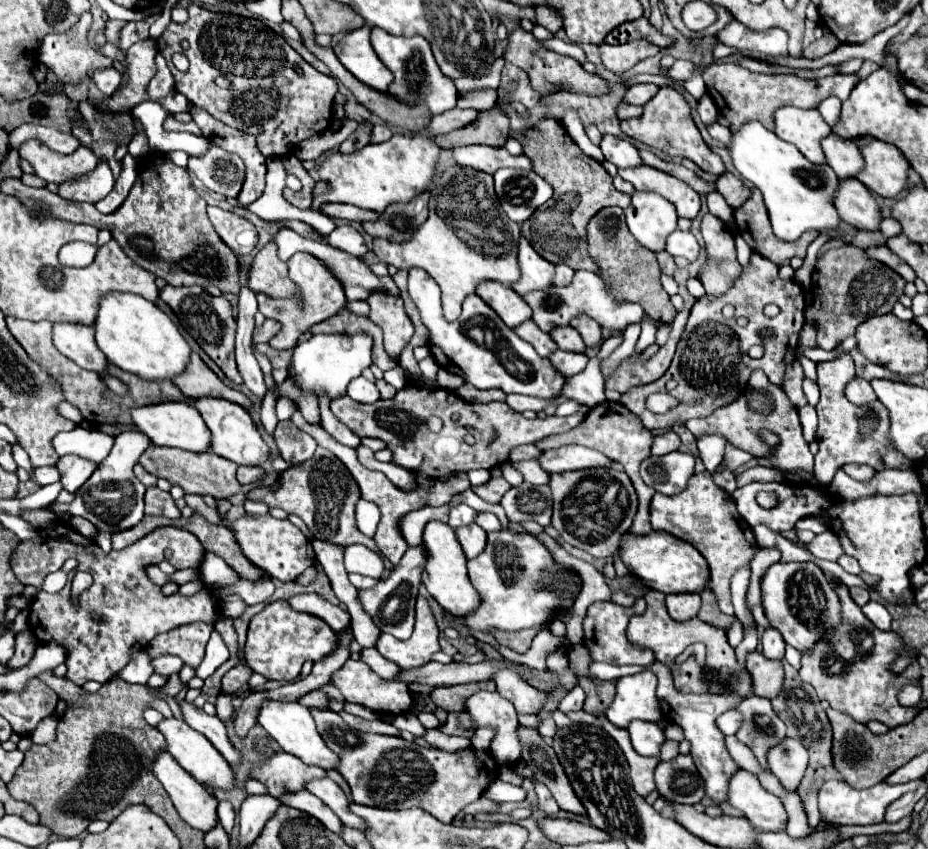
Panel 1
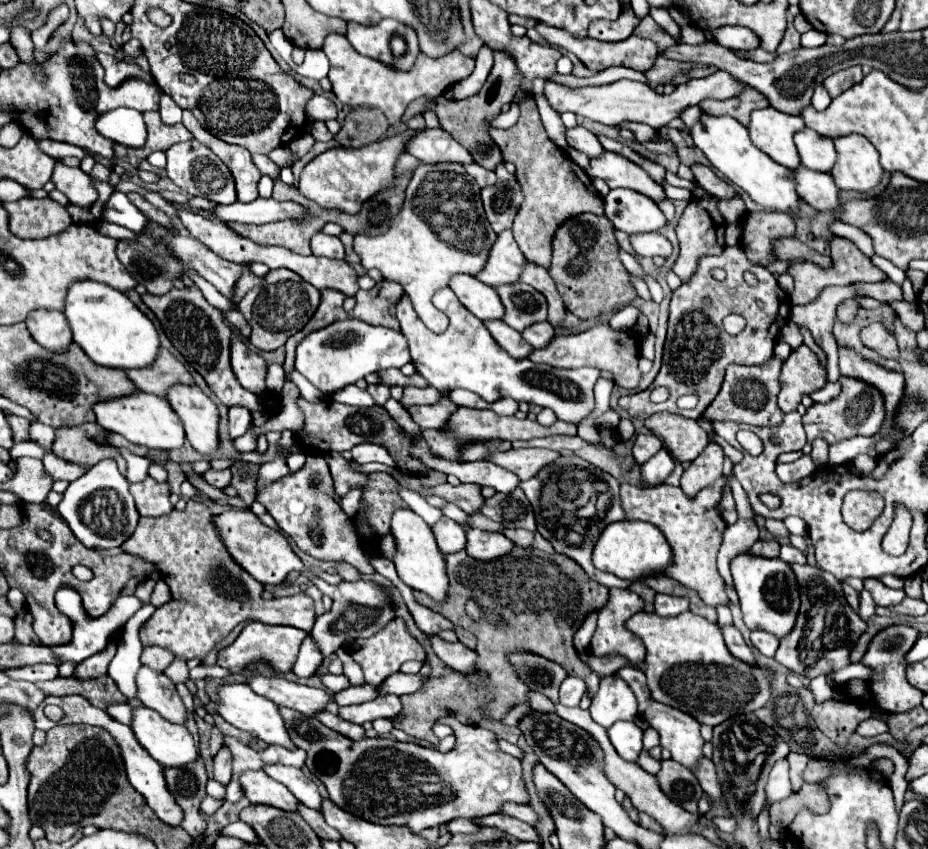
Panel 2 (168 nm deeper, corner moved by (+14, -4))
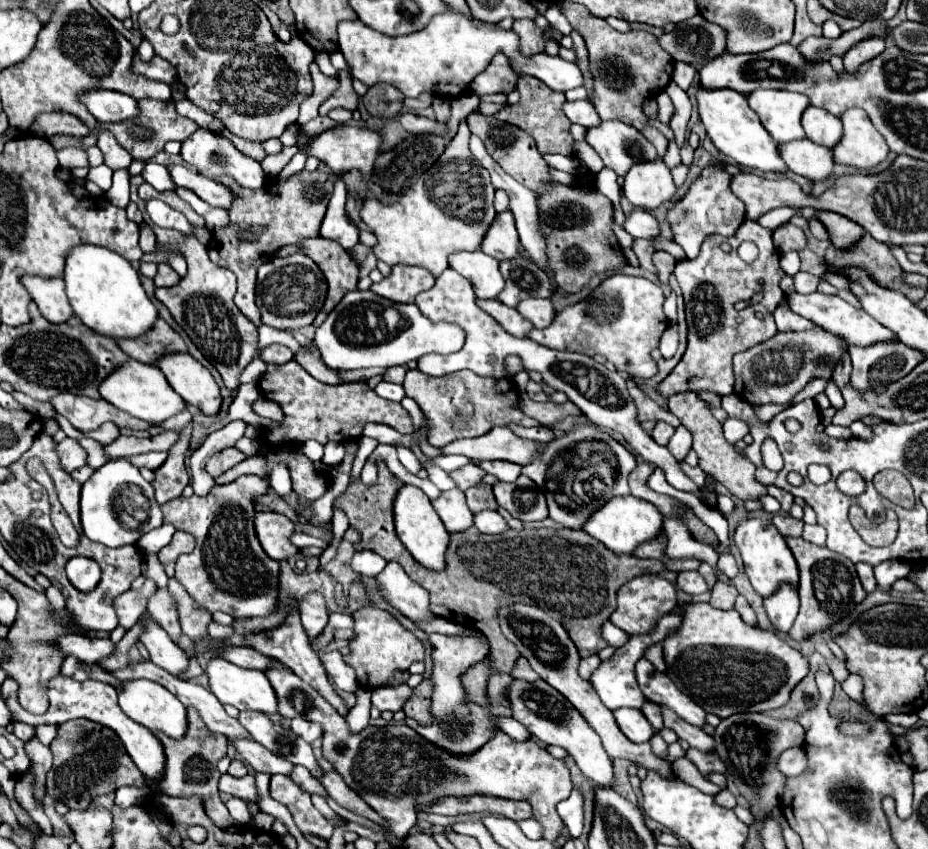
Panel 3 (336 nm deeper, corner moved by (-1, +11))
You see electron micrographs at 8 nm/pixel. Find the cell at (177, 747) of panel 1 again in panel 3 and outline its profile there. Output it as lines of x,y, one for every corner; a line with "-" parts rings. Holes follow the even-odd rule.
147,679
127,681
125,689
119,693
119,707
133,721
145,725
147,729
151,729
151,731
163,731
163,733
167,733
169,737
175,737
175,739
181,739
187,733
187,729
189,729
185,705
173,693
169,693
161,685
157,685
153,681
147,681

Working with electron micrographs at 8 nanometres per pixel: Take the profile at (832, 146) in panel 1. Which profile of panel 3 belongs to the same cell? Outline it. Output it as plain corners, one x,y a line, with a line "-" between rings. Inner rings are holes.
809,105
803,113
803,129
807,139
829,149
833,149
843,139
843,125
839,117
813,105

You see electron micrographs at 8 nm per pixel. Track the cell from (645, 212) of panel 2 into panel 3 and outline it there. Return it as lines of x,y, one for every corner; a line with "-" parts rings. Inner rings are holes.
661,159
633,165
623,183
623,195
639,209
657,209
671,201
675,191
671,173

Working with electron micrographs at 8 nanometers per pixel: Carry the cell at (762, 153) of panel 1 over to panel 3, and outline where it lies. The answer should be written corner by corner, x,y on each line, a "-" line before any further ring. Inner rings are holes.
699,89
697,107
699,107
699,117
709,133
709,139
721,153
735,159
743,167
759,169
763,173
767,171
785,173
787,171
787,165
783,165
783,157
777,149
775,139
761,125
759,117
755,115
755,111
749,107
747,99
741,93
733,89
713,89
713,91

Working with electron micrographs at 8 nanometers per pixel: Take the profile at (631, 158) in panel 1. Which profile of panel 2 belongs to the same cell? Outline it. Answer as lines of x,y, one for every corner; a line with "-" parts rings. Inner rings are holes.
574,126
574,128
566,128
566,142
576,148
576,150
582,150
584,154
588,156
600,156
600,152
604,152
602,144
598,142
598,138
586,130
584,126

